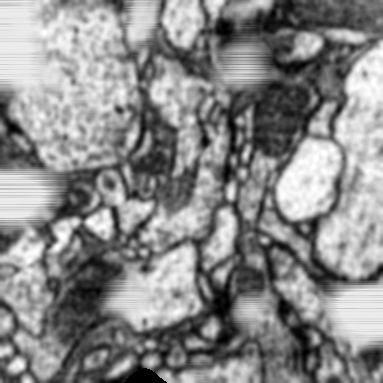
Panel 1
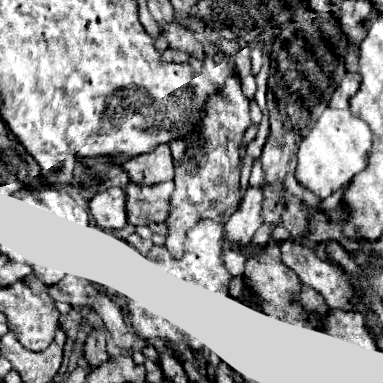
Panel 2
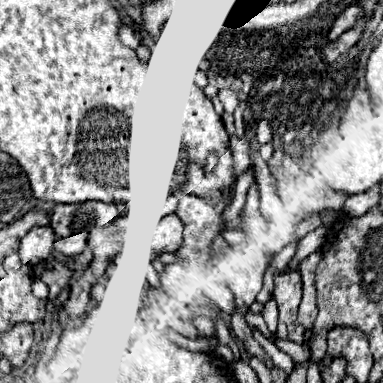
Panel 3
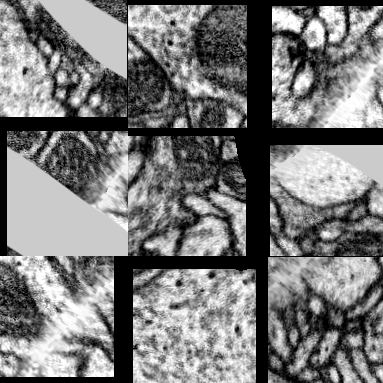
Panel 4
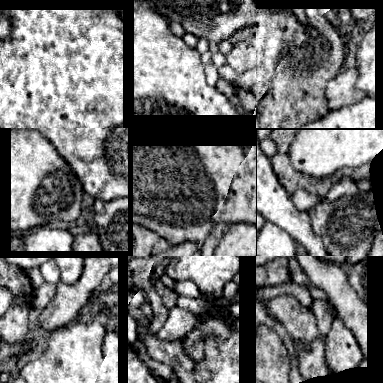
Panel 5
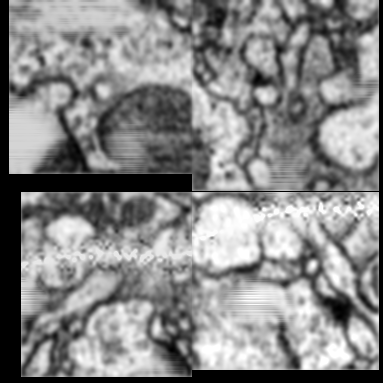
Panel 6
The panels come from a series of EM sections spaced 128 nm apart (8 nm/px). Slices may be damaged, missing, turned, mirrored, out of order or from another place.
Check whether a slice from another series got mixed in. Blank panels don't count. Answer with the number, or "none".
none

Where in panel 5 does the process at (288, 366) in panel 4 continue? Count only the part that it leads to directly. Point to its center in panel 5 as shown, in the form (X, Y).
(180, 323)

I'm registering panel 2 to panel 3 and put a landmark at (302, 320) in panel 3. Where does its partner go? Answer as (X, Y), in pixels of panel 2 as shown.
(297, 302)

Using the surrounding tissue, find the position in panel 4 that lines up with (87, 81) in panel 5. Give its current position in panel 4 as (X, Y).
(213, 350)

